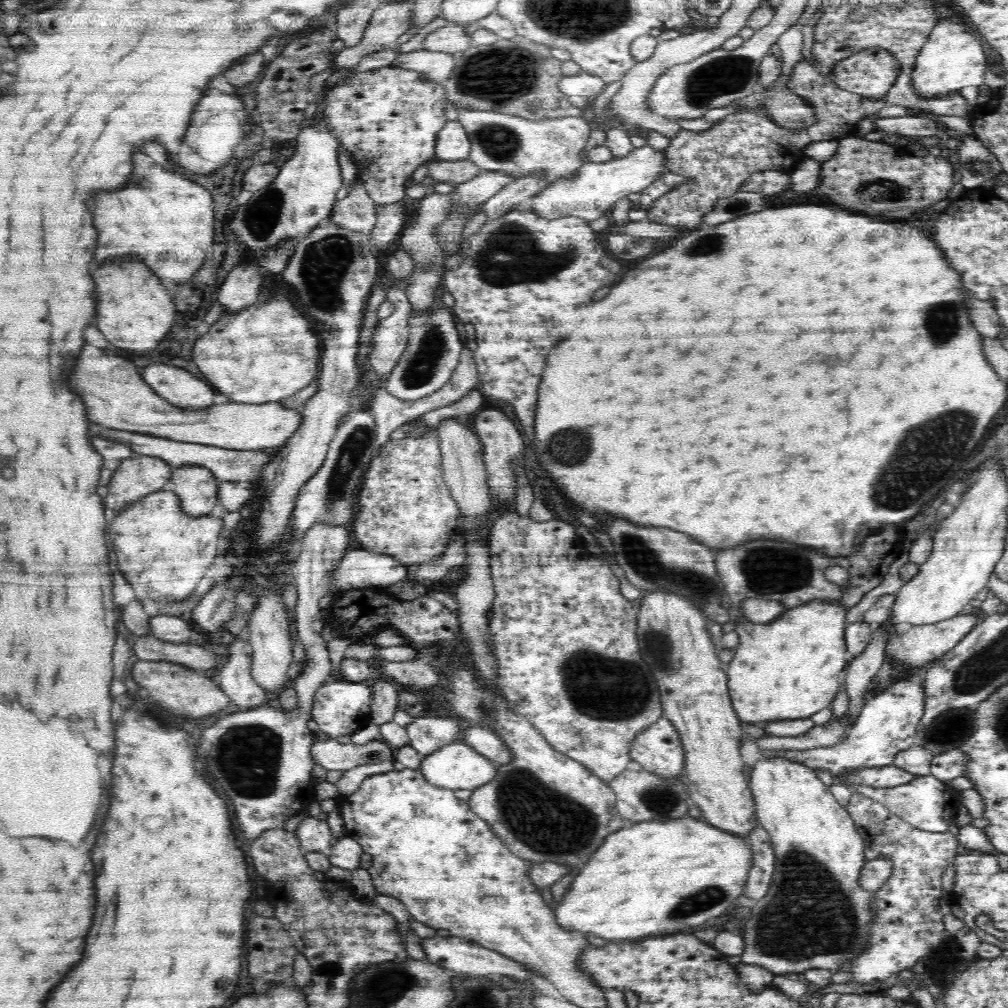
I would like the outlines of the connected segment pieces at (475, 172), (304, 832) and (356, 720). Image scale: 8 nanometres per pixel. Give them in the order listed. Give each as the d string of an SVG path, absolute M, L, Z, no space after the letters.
M469 159L460 161L433 160L429 162L427 174L435 182L462 184L479 175L479 169Z
M305 817L294 833L305 853L321 852L329 856L332 833L326 821L319 820L318 817Z
M329 680L315 692L311 719L316 721L319 730L332 738L344 734L351 735L369 721L372 697L373 690L369 681Z

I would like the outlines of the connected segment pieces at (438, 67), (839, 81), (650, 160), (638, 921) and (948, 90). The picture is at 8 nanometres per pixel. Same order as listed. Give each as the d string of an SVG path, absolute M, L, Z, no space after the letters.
M416 50L400 53L393 61L394 66L406 70L418 71L426 75L428 81L444 84L450 78L455 67L456 55L432 51Z
M870 47L839 60L830 77L842 90L856 95L882 100L891 93L900 74L900 61L886 49Z
M642 146L630 151L624 158L613 158L609 162L586 162L576 176L560 178L552 184L545 184L543 190L531 198L526 207L538 217L548 220L565 216L576 216L592 222L600 218L622 198L641 192L656 182L666 170L667 159L663 150Z
M688 814L680 819L642 821L630 828L621 828L610 834L600 850L576 876L570 892L564 896L556 912L556 922L568 931L590 932L606 941L632 941L646 937L665 937L676 930L686 930L704 924L708 918L720 916L736 907L736 900L745 891L748 874L752 868L752 849L749 842L709 825L704 818L696 819Z
M940 18L916 55L911 84L915 93L922 98L940 98L946 94L958 93L966 86L979 87L983 84L984 73L990 66L982 43L972 27L954 22L954 18Z

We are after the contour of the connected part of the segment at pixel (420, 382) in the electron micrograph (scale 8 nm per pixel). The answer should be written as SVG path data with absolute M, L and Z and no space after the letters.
M432 307L421 315L413 315L407 323L409 339L406 350L398 358L384 387L392 396L415 401L440 390L450 380L459 363L465 338L461 327L456 325L453 311L450 312L448 307Z

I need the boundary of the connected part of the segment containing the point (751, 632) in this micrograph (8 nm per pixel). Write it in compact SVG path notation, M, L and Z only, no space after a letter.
M816 600L794 609L788 609L781 618L770 623L758 625L752 624L745 619L734 620L733 625L730 627L740 636L740 644L735 648L735 655L732 661L728 663L727 687L733 709L741 722L746 722L746 724L764 724L764 722L783 721L792 718L808 718L812 716L812 714L824 710L824 708L830 708L831 702L836 698L836 693L842 688L840 686L840 678L838 678L838 675L848 666L848 662L844 659L844 654L846 654L848 649L846 647L845 638L847 611L848 609L844 609L841 602L837 602L837 600L834 600L834 602L822 602L821 600Z

